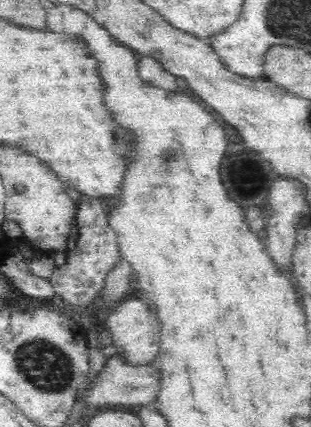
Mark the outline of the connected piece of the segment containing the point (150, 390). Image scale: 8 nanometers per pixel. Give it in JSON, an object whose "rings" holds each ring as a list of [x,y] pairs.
{"rings":[[[118,354],[107,358],[106,365],[96,378],[89,384],[88,392],[84,396],[76,396],[75,402],[82,402],[84,406],[93,406],[97,409],[104,409],[107,405],[128,405],[145,406],[149,405],[159,393],[159,373],[156,367],[151,364],[144,366],[128,366],[125,360]]]}

